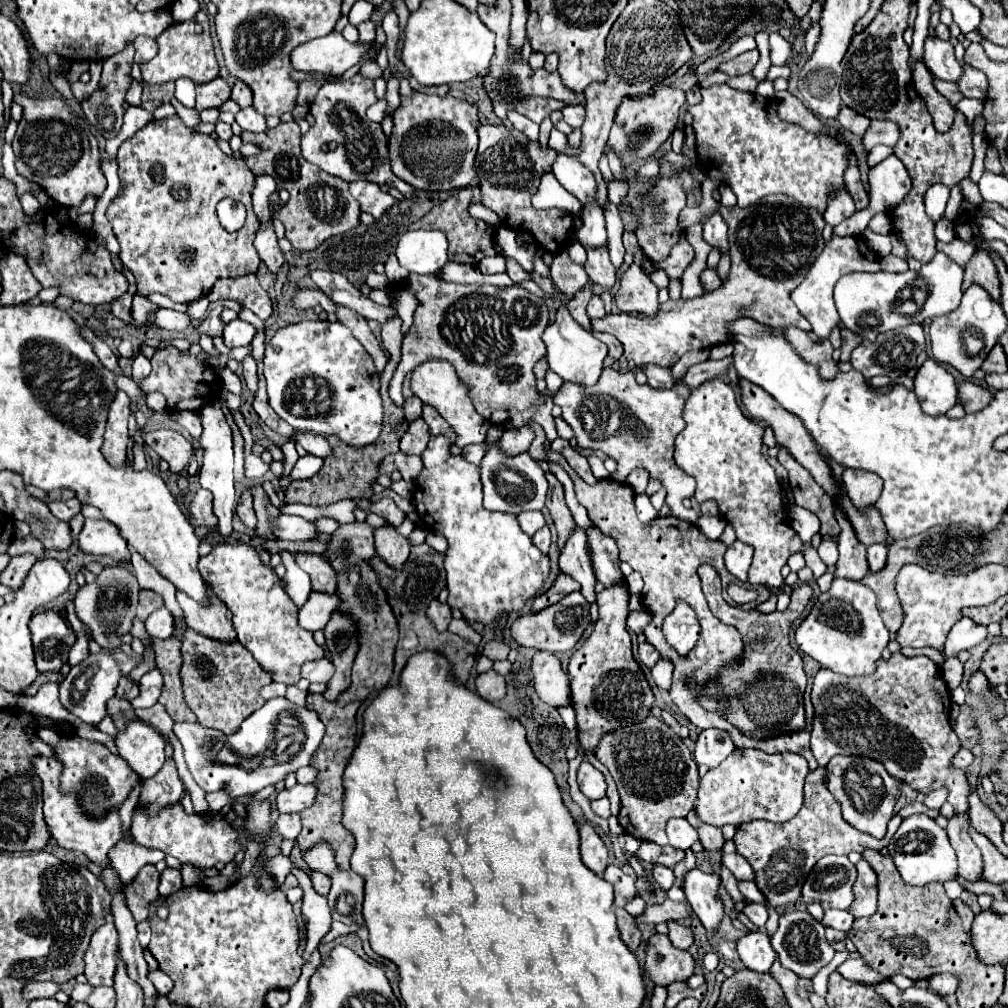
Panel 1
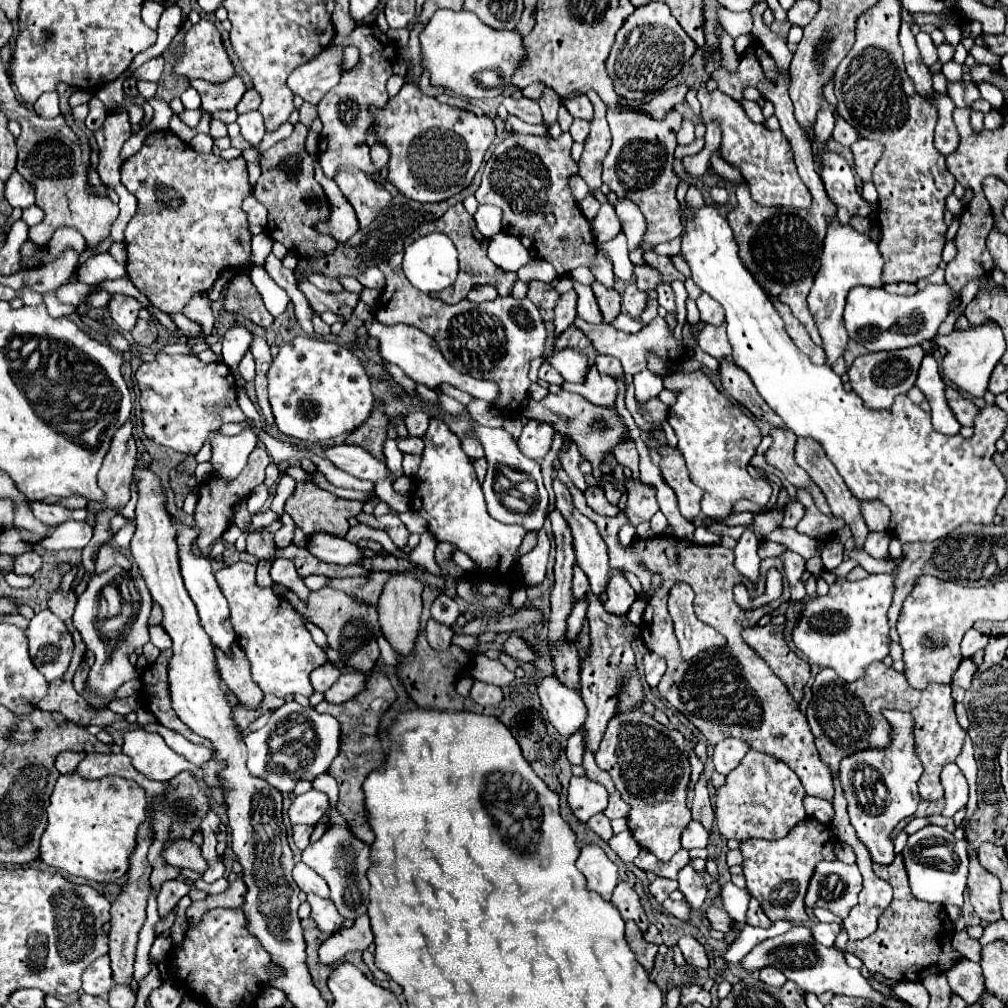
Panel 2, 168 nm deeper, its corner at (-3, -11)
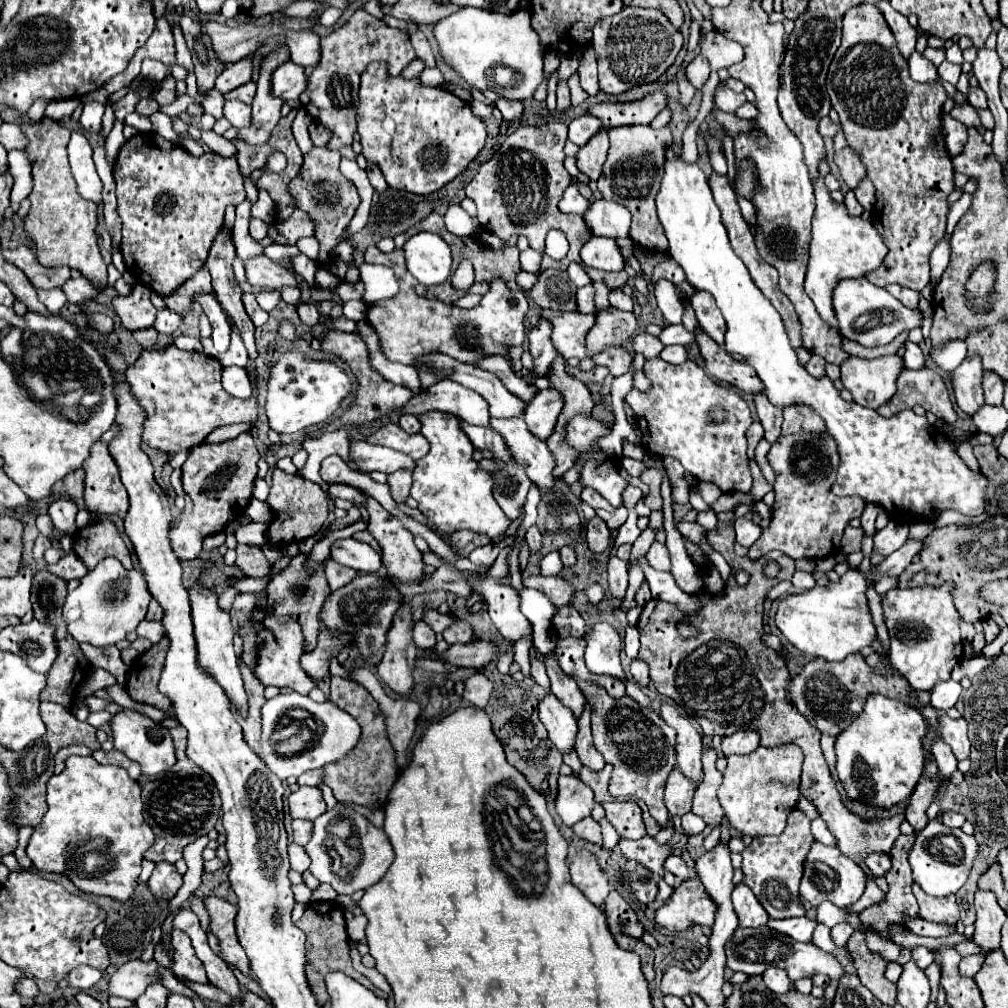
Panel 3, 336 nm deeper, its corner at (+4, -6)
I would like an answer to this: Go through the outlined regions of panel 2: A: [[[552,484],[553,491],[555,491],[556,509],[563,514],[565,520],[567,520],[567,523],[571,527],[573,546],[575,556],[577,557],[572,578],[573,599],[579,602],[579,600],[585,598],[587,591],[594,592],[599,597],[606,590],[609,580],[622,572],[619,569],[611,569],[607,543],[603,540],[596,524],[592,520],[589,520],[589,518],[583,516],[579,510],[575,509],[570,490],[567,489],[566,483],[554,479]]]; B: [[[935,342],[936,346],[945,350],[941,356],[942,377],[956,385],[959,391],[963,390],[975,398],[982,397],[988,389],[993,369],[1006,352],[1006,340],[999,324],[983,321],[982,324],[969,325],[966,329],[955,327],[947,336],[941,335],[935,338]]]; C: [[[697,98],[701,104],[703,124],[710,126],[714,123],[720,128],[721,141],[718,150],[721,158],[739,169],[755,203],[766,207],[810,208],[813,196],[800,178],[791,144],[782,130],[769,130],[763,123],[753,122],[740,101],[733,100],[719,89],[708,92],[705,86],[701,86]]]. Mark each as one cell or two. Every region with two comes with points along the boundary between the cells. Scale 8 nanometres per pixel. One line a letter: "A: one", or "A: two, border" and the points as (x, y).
A: two, border (576, 562), (585, 574), (590, 590)
B: one
C: one

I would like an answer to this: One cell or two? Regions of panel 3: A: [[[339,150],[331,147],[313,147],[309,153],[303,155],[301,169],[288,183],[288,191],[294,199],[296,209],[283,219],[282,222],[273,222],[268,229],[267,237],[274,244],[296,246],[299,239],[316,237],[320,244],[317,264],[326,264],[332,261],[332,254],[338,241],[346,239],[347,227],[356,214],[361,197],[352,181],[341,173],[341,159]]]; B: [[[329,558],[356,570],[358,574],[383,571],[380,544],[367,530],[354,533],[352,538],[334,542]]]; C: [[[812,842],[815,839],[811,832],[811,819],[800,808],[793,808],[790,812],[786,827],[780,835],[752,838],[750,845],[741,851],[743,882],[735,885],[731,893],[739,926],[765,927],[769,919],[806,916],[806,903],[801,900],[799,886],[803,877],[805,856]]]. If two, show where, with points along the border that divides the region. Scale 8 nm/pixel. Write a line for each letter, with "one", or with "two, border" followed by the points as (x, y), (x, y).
A: two, border (296, 209), (299, 208), (312, 221), (314, 227), (313, 235)
B: two, border (352, 538), (361, 542), (367, 542), (380, 553)
C: two, border (743, 881), (757, 900), (770, 918)

